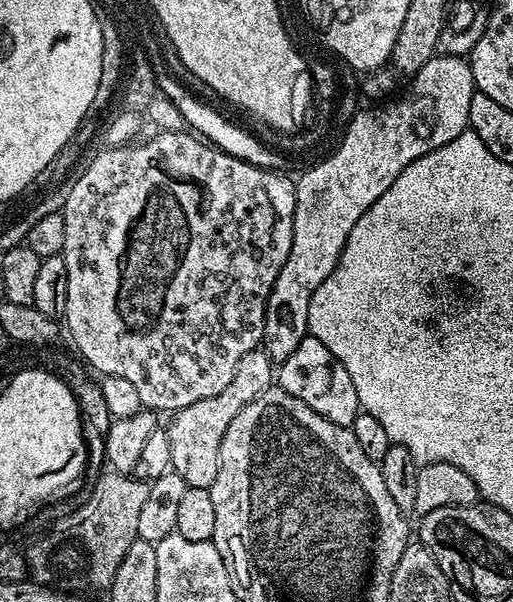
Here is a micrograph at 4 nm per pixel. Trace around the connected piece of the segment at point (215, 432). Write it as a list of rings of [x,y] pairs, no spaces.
[[[265,350],[249,351],[240,357],[238,370],[234,372],[232,381],[228,381],[226,389],[216,393],[216,397],[196,401],[196,405],[188,405],[169,416],[170,424],[165,424],[164,430],[172,449],[170,465],[176,474],[184,477],[187,487],[210,487],[212,481],[216,481],[220,441],[224,441],[224,433],[228,433],[232,417],[236,417],[236,413],[240,413],[240,409],[244,409],[244,405],[248,405],[257,395],[267,391],[275,379],[275,364]]]

